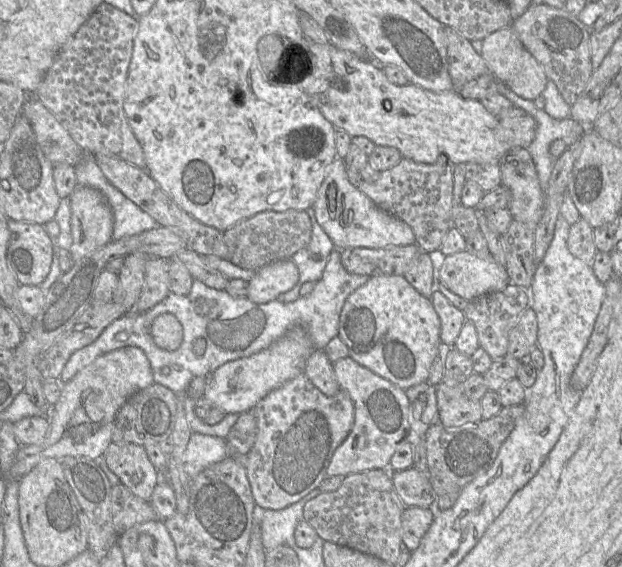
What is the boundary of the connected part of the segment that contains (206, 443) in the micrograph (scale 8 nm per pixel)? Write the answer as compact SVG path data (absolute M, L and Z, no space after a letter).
M193 432L183 454L184 470L190 478L206 467L230 456L226 439Z

